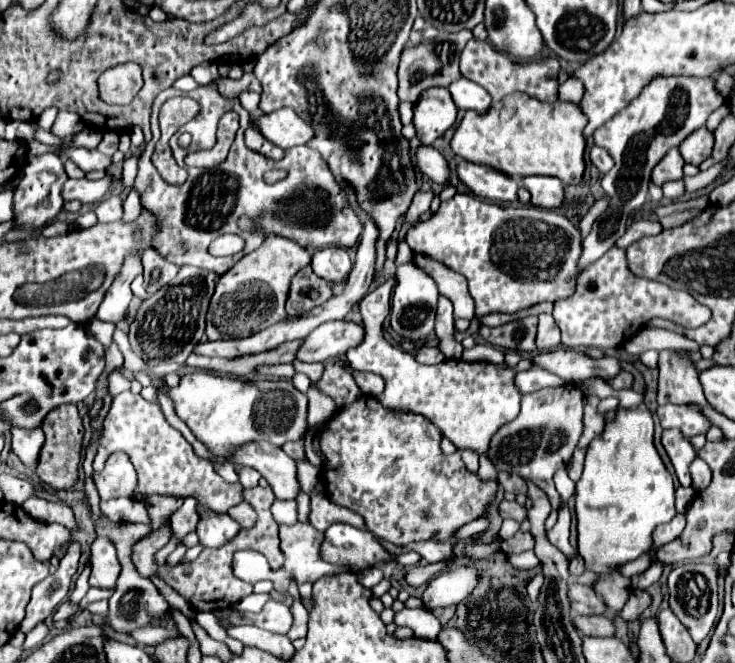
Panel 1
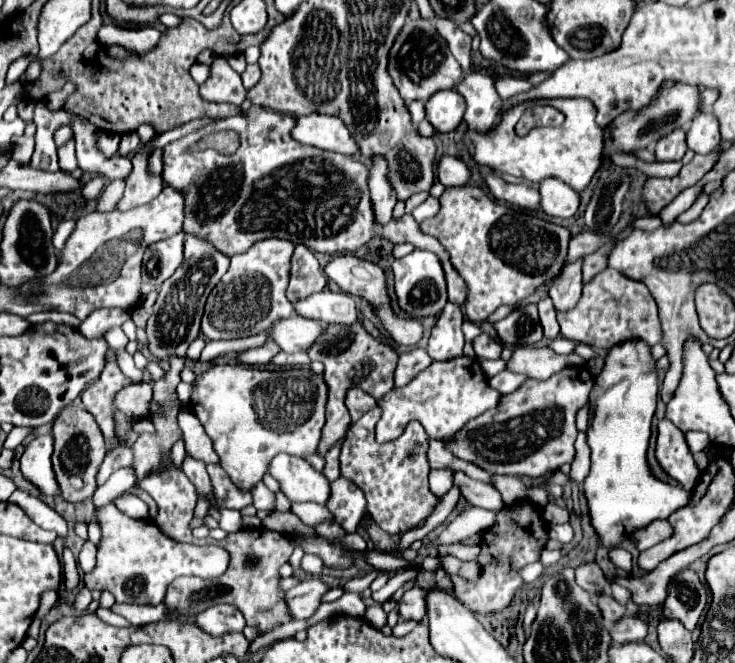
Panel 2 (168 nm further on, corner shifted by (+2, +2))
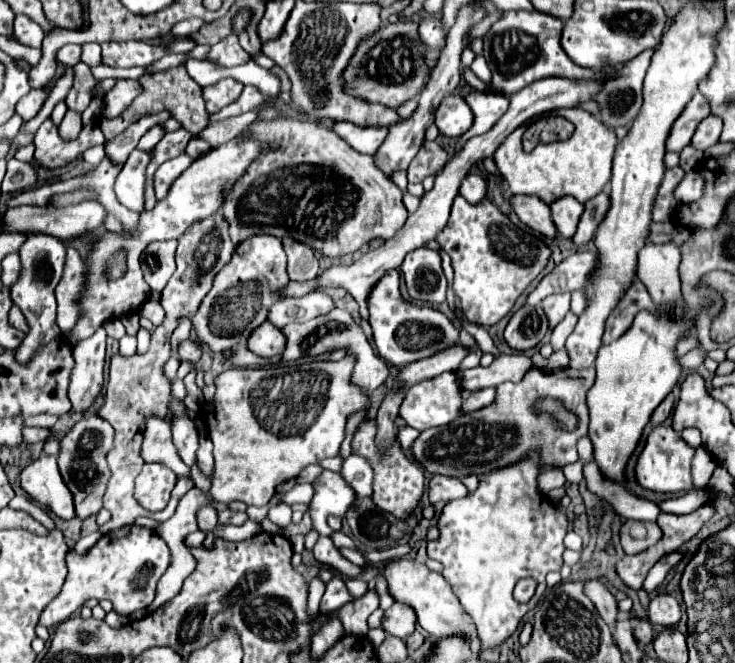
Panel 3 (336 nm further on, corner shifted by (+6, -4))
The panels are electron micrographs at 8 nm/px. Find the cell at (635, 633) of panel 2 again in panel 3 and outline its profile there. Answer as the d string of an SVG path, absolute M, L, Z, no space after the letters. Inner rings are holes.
M636 620L634 622L634 638L638 640L640 646L650 644L654 640L654 634L656 634L656 628L650 622L646 622L646 620Z

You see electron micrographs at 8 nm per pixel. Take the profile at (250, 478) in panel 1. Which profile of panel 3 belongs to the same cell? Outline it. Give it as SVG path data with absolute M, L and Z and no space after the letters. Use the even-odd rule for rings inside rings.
M288 504L270 506L270 510L268 510L268 520L272 520L274 524L280 524L280 526L288 526L290 516L292 516L292 510L290 510Z

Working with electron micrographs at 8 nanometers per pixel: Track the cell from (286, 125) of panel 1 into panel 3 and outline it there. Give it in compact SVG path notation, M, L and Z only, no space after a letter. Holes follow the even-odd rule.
M336 122L332 130L360 154L374 154L388 134L388 128L358 128L350 122Z

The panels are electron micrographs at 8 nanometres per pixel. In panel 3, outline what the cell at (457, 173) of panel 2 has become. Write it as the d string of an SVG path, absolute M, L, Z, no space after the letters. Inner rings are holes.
M468 174L460 184L460 196L464 196L470 204L482 200L486 196L486 180L480 174Z

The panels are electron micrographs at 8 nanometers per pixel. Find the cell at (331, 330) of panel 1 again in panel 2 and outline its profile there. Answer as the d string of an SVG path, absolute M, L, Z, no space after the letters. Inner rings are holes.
M294 314L286 320L274 322L272 328L268 330L268 340L276 342L280 350L294 354L294 352L304 352L322 334L322 330L324 328L320 322Z

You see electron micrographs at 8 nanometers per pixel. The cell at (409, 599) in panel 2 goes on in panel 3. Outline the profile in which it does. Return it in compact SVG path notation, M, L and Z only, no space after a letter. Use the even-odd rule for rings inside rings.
M394 602L386 610L384 620L382 620L382 628L388 634L398 636L398 638L406 638L408 634L412 634L414 626L416 626L416 614L414 610L410 610L408 604L402 604L402 602Z

